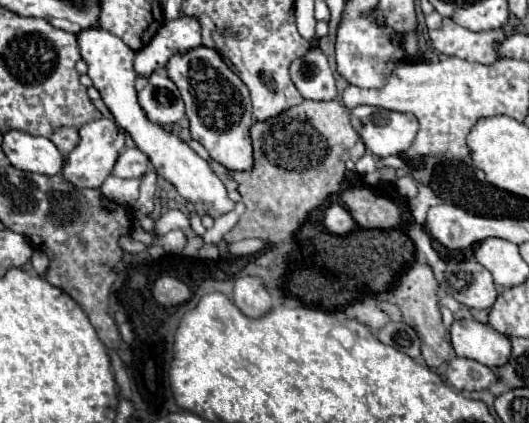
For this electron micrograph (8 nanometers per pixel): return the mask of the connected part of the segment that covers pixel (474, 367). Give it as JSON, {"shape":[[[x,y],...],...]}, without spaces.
{"shape":[[[465,357],[451,359],[445,377],[447,383],[459,391],[483,391],[497,383],[497,379],[493,379],[493,369]]]}

